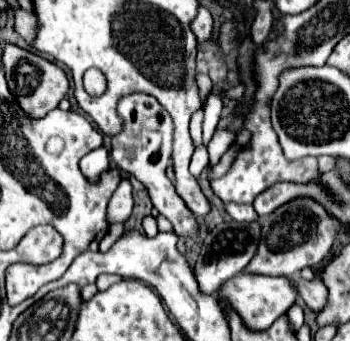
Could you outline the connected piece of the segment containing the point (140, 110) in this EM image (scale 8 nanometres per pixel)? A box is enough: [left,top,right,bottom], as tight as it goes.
[111,94,197,238]

